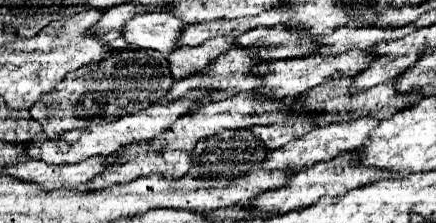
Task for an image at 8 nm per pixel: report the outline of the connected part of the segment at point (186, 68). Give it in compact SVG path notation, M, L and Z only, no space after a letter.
M217 36L217 38L211 38L207 42L203 42L201 46L195 46L195 48L189 48L189 46L183 46L183 48L177 48L175 52L169 54L169 70L173 74L173 78L185 78L189 74L197 74L205 68L209 68L221 54L229 52L233 46L237 46L233 42L235 36Z

